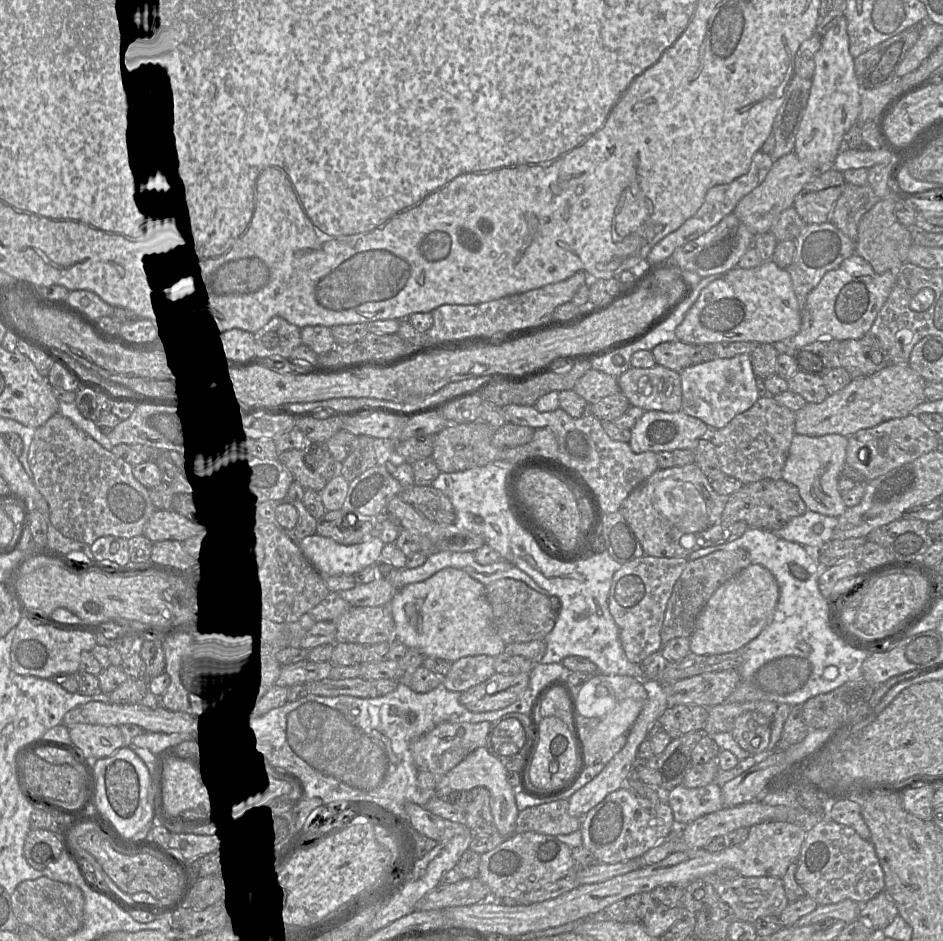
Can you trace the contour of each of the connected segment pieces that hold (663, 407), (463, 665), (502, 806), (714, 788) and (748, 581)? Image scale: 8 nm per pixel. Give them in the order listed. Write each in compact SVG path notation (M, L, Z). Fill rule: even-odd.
M658 364L651 368L630 367L617 380L619 391L631 406L665 413L681 410L680 372Z
M477 655L452 662L448 672L441 678L448 690L461 693L484 682L494 673L494 657Z
M479 747L465 757L458 765L442 777L437 786L437 795L448 794L452 791L470 791L475 787L485 787L491 796L491 811L497 832L509 837L514 834L519 810L516 805L516 790L507 780L507 769L496 757L491 755L486 747Z
M714 782L699 788L687 788L682 784L662 793L663 801L672 809L677 827L723 808L721 787Z
M750 564L722 584L699 613L690 636L690 652L714 655L739 650L753 640L772 620L779 598L774 575L759 564Z

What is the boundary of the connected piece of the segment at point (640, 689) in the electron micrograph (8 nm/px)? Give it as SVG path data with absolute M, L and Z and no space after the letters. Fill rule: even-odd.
M601 673L591 675L584 685L572 686L586 766L596 763L606 765L625 746L628 731L650 697L650 686L640 677ZM584 724L587 725L590 735L595 731L594 738L586 735Z

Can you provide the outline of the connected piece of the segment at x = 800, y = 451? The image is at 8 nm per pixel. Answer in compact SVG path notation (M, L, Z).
M795 434L792 438L789 454L782 470L782 479L794 485L808 510L833 517L840 517L847 506L838 489L842 470L846 465L848 437L840 434L807 436Z

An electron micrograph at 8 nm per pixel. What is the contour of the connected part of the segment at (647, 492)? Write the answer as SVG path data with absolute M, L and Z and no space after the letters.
M692 463L682 467L656 470L623 501L619 512L637 536L645 555L686 558L698 549L733 541L746 531L748 526L745 522L736 522L730 529L723 529L720 525L727 497L716 493L711 481L695 463Z

